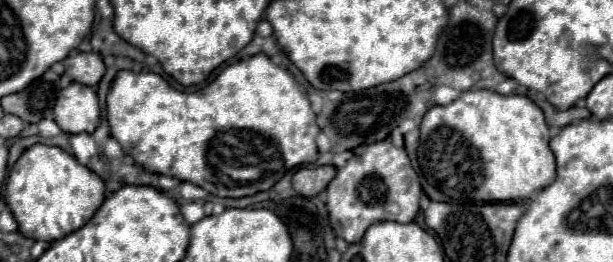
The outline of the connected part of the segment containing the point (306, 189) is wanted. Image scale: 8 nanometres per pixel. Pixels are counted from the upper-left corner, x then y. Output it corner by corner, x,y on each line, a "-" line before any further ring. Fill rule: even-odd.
330,165
314,167
314,169
300,167
292,177
292,187
296,193
300,193
304,197
314,197
334,179
334,175
336,175
336,171

